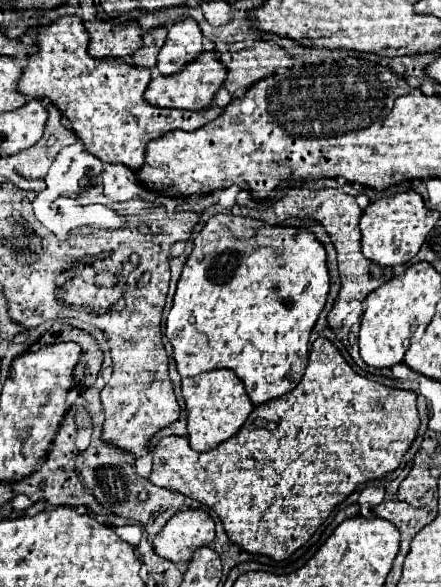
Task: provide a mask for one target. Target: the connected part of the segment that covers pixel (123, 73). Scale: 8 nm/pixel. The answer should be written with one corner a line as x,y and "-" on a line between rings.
65,16
55,22
51,22
47,28
39,30
37,36
37,54
29,56
29,64
23,70
23,76
19,80
19,92
31,98
49,98
71,122
73,132
79,136
79,140
85,144
85,150
97,156
101,162
107,164
125,164
131,170
139,170
145,154
145,146
149,140
163,136
171,130
197,130
203,124
215,120
225,108
211,106
199,112
191,110
173,110
173,108
159,108
151,106
143,94
147,90
147,84
151,80
151,70
127,64
123,58
93,58
85,50
85,42
89,42
87,30
81,20
73,20
79,16

